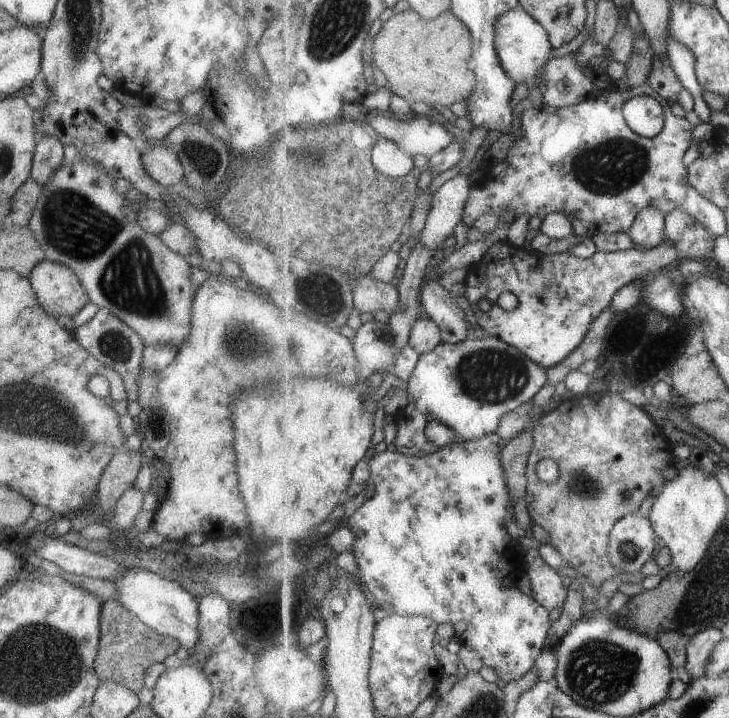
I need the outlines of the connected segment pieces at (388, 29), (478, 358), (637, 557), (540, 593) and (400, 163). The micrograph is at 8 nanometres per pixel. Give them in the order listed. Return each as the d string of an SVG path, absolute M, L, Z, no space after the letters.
M414 10L396 13L388 20L376 40L376 62L390 78L394 92L404 96L410 103L422 101L428 105L451 107L454 103L467 100L477 89L477 71L474 69L474 34L462 18L450 10L436 20L424 18Z
M491 336L486 339L468 339L459 343L440 344L432 352L419 357L417 367L408 382L409 402L395 415L398 432L394 443L401 453L424 456L440 450L440 446L430 442L426 436L426 426L429 422L438 420L447 425L454 430L457 440L464 442L484 438L486 434L497 433L498 428L502 426L502 420L512 410L538 396L540 390L549 384L550 369L538 364L520 348L512 346L501 338Z
M636 512L625 516L614 527L609 554L612 564L621 572L638 572L648 560L656 557L661 539L651 520Z
M527 548L528 573L532 580L532 594L546 608L556 610L565 606L569 596L569 587L564 584L564 576L558 569L546 564L540 549Z
M380 138L372 152L372 162L382 174L400 178L406 176L415 167L413 159L398 147L394 140Z

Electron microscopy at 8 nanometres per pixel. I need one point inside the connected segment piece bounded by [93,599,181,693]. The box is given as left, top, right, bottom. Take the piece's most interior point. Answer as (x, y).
(127, 648)

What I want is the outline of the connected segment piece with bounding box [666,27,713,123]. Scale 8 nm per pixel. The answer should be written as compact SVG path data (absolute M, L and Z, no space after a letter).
M670 27L668 32L670 34L666 38L666 42L668 42L666 60L672 64L672 68L676 70L686 89L690 89L690 92L697 98L696 111L703 119L703 122L710 123L712 122L710 118L712 118L713 110L710 108L706 98L704 98L705 88L697 73L697 54L687 44L684 44L682 40L678 40L674 36L672 27Z

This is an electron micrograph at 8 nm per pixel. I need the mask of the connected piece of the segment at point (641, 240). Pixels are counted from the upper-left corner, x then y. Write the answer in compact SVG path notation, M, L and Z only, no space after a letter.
M646 206L637 218L630 236L636 240L636 248L647 251L659 247L666 240L666 212Z

